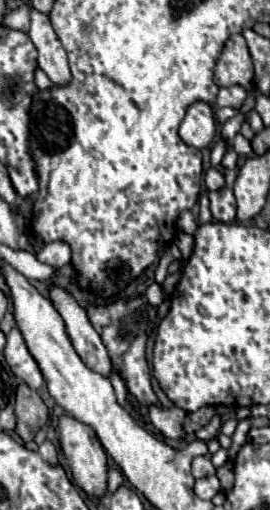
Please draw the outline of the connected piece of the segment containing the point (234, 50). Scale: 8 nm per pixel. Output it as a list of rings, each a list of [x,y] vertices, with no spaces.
[[[232,34],[226,44],[224,50],[216,62],[214,68],[214,82],[220,88],[228,88],[228,86],[242,86],[242,88],[252,88],[254,82],[254,70],[252,70],[252,58],[246,46],[246,40],[242,34]]]

